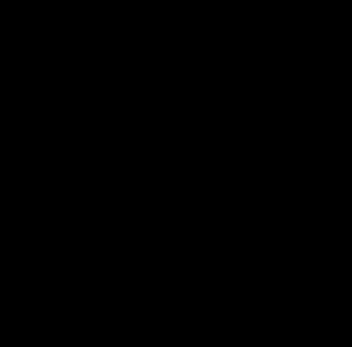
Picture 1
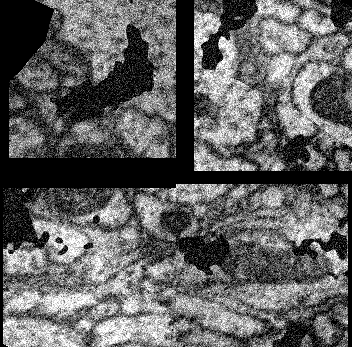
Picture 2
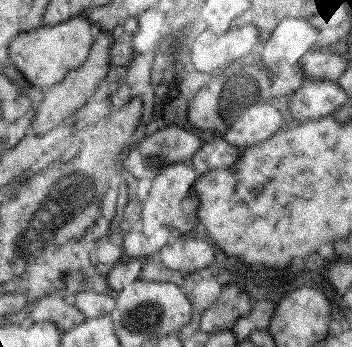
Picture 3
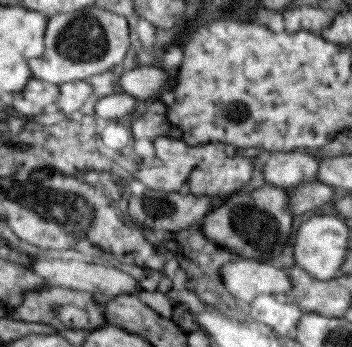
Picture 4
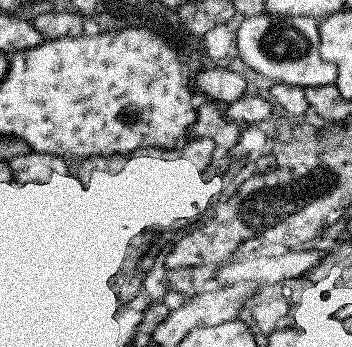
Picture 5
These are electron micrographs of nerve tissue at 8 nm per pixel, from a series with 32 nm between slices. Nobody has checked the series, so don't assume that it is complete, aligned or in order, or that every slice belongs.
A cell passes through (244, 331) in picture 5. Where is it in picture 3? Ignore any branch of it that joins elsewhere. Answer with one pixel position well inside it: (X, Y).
(43, 56)

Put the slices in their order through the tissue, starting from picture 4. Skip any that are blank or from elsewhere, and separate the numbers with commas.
4, 2, 5, 3

